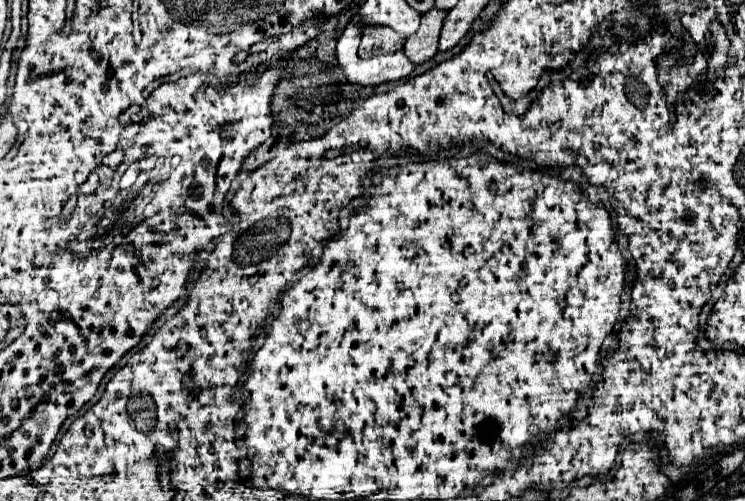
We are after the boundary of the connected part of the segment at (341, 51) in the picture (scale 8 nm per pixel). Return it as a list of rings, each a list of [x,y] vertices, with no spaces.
[[[347,27],[337,41],[337,63],[351,85],[379,85],[385,81],[397,81],[413,71],[413,63],[403,51],[361,59],[357,55],[361,31],[359,27]]]

